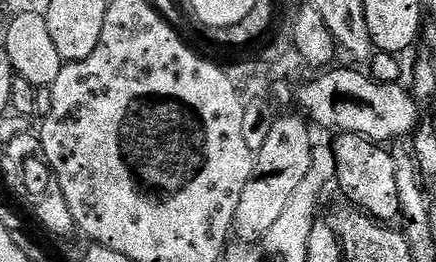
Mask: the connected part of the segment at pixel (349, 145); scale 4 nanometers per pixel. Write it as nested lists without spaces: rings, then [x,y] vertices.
[[[339,134],[333,142],[335,151],[335,184],[354,207],[369,214],[376,221],[391,222],[400,215],[399,194],[395,175],[400,167],[390,149],[356,134]]]

